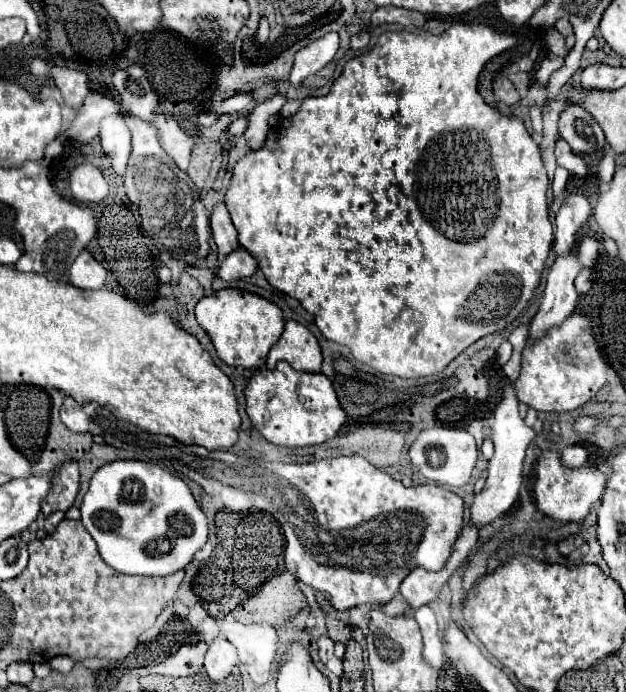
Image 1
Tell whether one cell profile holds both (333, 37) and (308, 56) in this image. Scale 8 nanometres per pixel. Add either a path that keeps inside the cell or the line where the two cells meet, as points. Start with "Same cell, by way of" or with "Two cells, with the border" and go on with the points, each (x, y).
Same cell, by way of (320, 44)

